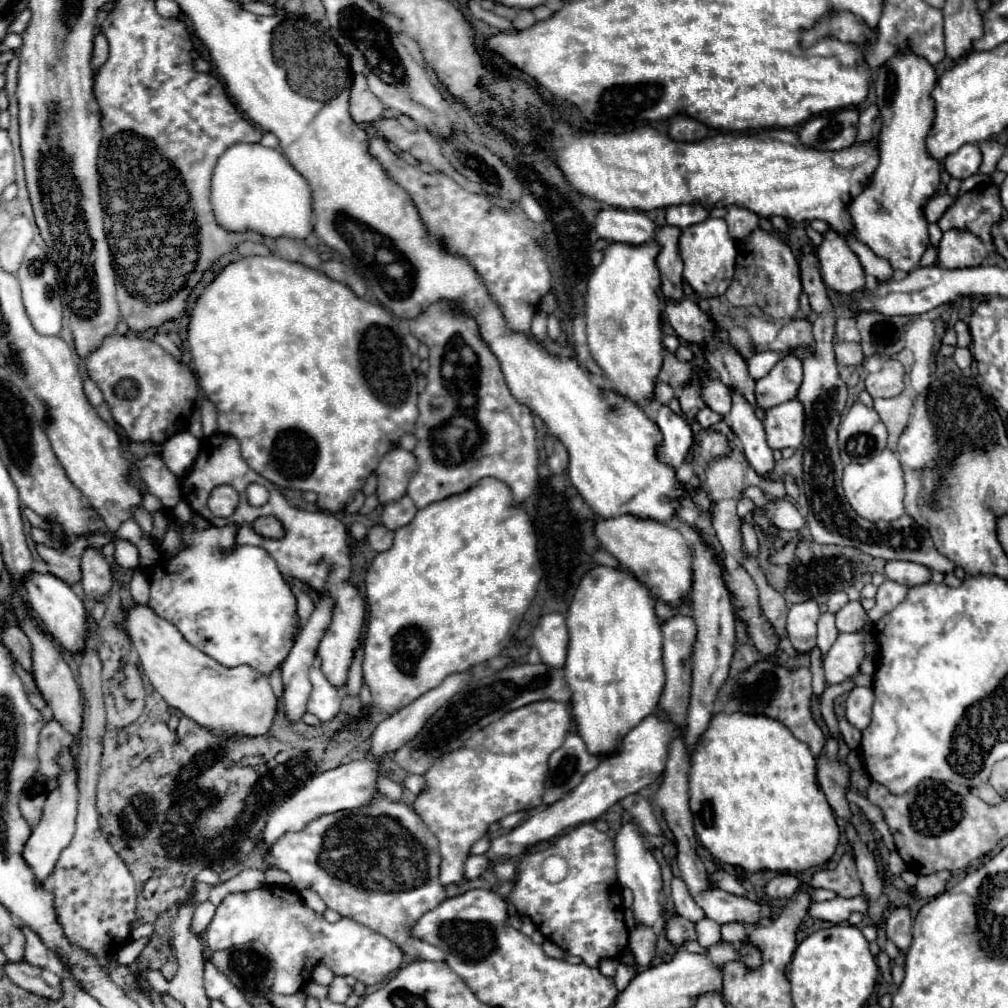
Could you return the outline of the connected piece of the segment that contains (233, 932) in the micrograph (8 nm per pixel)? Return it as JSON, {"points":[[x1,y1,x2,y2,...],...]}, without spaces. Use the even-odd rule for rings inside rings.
{"points":[[281,887,229,893,217,907,213,921,205,931,205,939,209,951,223,951,247,941,261,941,275,961,275,981,271,991,283,995,301,991,319,963,327,965,335,975,351,975,365,985,377,985,397,971,403,961,403,951,383,935,369,931,353,919,327,923,303,903,297,891]]}

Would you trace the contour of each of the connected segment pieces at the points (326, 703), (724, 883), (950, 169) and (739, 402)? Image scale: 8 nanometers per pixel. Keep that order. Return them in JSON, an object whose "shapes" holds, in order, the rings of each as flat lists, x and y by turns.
{"shapes":[[[315,667,311,669,309,677,311,677,313,691,311,691,309,701,307,701,307,711,313,713,315,717,319,717,319,721,333,719,339,713,339,705,341,705,339,691]],[[715,871,715,873,711,873,709,877,715,881,715,885,717,885,719,889,723,889,723,891,727,891,727,893,731,893,731,895,745,895,745,889,741,887,741,883,739,883,733,875,729,875,729,873,725,873,725,871]],[[963,145,959,151,947,155,943,159,943,165,947,169,947,173,955,179,967,179,971,175,975,175,979,171,981,165,981,151,977,145]],[[733,391,733,407,729,419,731,419,733,433,743,443,743,453,749,465,759,475,767,475,773,469,775,461,773,461,771,447,765,441,765,427,753,415,753,411,749,411,749,403,745,403,745,399,741,399,741,395,737,395,735,391]]]}

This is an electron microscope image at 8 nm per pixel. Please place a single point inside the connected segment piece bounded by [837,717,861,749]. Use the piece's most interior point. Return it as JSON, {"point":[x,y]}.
{"point":[852,737]}

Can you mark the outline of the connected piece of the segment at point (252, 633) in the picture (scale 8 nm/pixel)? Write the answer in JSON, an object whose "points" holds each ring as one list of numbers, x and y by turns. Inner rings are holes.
{"points":[[187,525,181,533,181,539,187,547,171,559,163,557,155,567,149,569,149,607,159,617,173,623,191,645,195,645,221,665,249,665,261,675,271,675,289,655,295,641,293,637,299,631,297,599,279,573,277,563,265,549,235,543,237,529,237,525,227,525,223,529,209,527,205,531,195,531,193,525]]}

